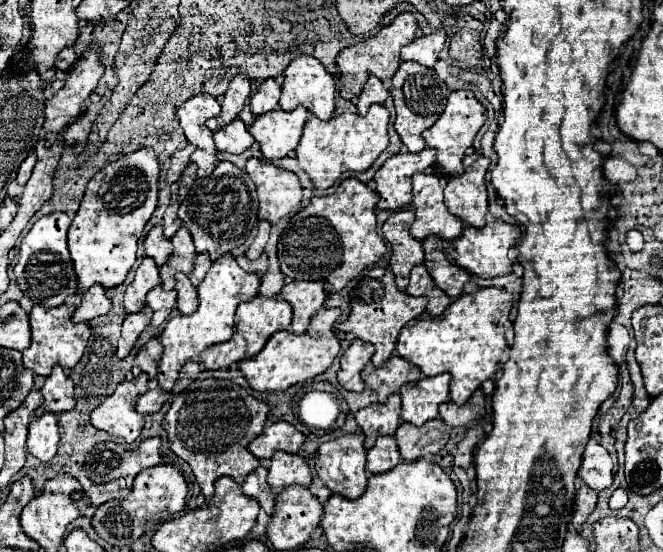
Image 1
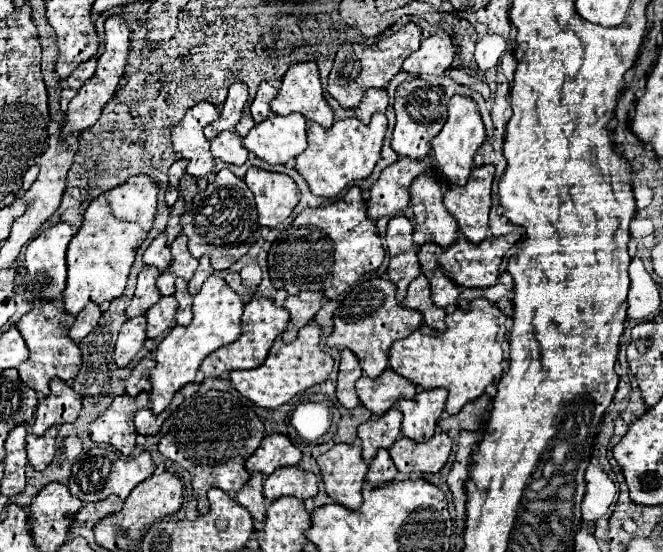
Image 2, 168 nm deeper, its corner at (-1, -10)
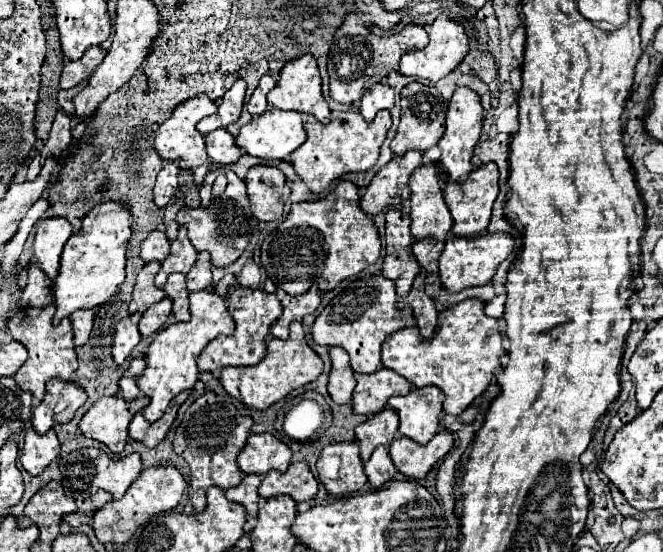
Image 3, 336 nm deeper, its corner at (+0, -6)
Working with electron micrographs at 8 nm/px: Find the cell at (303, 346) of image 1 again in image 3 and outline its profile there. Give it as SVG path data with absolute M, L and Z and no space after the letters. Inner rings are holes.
M300 322L290 324L290 336L288 340L278 340L272 338L266 344L266 356L260 364L256 366L238 366L238 368L224 368L220 374L220 384L224 386L224 390L240 400L246 408L252 410L266 410L268 406L272 406L274 402L282 400L286 394L290 394L292 390L314 382L320 372L322 372L322 360L320 356L306 344L304 338L304 330Z

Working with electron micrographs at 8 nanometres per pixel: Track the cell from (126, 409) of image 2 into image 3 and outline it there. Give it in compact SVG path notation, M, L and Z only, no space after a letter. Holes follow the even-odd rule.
M104 396L90 406L78 428L86 438L98 440L114 454L120 454L128 438L130 420L148 404L150 400L146 396L138 396L130 402L120 396Z

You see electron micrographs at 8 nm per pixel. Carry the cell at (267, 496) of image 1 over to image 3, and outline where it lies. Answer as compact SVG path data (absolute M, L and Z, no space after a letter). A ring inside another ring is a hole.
M246 474L238 486L226 490L226 496L230 502L242 504L248 516L256 516L258 514L258 486L260 486L260 476Z

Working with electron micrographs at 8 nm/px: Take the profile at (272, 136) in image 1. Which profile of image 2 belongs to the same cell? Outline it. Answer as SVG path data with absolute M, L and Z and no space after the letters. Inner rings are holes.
M269 114L243 138L243 146L267 164L287 164L307 148L307 120L301 114Z

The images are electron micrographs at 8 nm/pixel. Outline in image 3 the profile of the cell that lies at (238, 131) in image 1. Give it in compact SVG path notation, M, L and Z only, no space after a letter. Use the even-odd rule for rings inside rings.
M214 130L206 134L206 148L208 156L216 164L234 164L244 152L234 144L234 136L226 130Z

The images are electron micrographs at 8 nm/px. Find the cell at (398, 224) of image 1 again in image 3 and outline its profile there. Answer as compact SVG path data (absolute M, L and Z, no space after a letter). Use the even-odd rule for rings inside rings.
M402 210L386 212L386 258L382 264L382 276L396 284L398 296L406 296L420 270L412 254L410 216Z

